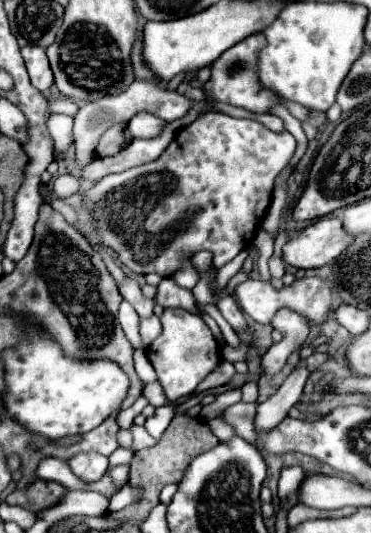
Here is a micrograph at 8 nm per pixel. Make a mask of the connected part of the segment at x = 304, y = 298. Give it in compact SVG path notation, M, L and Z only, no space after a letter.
M303 277L295 279L291 285L283 285L281 289L275 289L271 283L261 281L261 279L247 279L235 289L235 297L239 299L241 309L251 315L257 323L271 323L273 315L279 309L291 309L297 315L305 317L311 325L323 325L333 309L333 299L331 299L331 285L323 277Z

